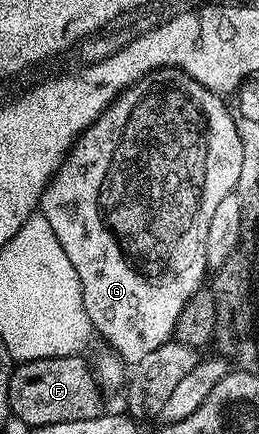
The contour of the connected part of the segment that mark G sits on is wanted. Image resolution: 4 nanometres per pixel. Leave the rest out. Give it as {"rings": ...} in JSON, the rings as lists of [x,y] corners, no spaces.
{"rings":[[[158,68],[152,74],[139,79],[135,85],[128,86],[105,111],[81,133],[77,143],[70,150],[65,161],[61,163],[57,173],[47,184],[41,197],[39,212],[51,224],[51,232],[63,244],[63,252],[67,252],[67,260],[71,260],[75,268],[75,276],[79,276],[79,284],[83,288],[83,308],[87,308],[87,316],[91,320],[94,331],[106,342],[112,353],[121,357],[126,364],[135,364],[143,360],[143,356],[155,352],[164,342],[173,338],[173,329],[179,320],[179,312],[195,296],[195,292],[206,285],[207,275],[207,231],[211,225],[211,215],[221,203],[239,177],[239,168],[243,168],[243,140],[239,140],[237,125],[233,119],[232,109],[225,106],[226,99],[211,92],[199,80],[176,68]]]}

